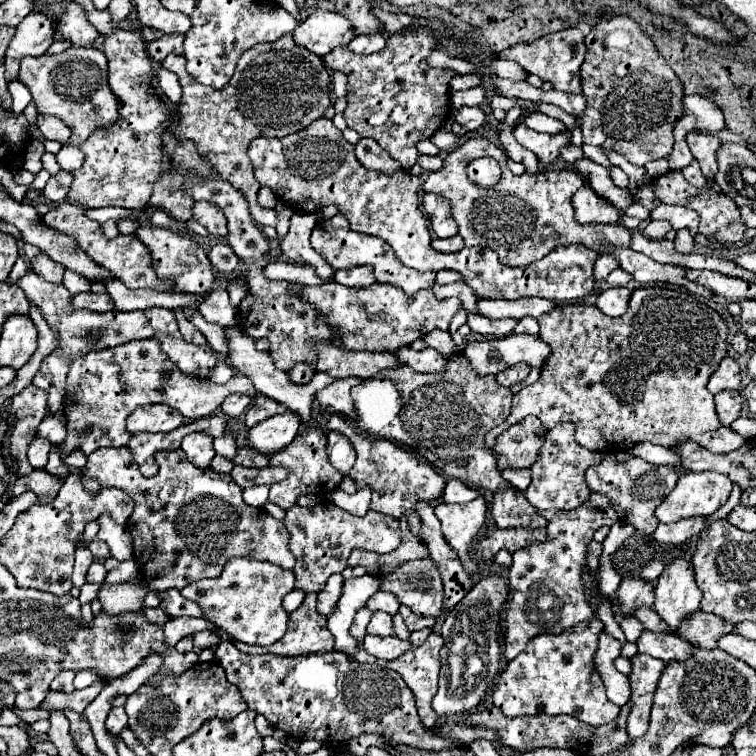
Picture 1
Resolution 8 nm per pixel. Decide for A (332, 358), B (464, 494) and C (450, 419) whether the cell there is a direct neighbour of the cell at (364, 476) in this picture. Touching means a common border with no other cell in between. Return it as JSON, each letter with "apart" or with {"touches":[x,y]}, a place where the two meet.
{"A":"apart","B":{"touches":[442,490]},"C":{"touches":[404,449]}}

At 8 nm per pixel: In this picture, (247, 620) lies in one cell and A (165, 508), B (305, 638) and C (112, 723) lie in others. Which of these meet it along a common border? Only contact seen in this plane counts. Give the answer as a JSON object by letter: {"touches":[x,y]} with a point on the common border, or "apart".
{"A":{"touches":[232,558]},"B":{"touches":[266,645]},"C":"apart"}

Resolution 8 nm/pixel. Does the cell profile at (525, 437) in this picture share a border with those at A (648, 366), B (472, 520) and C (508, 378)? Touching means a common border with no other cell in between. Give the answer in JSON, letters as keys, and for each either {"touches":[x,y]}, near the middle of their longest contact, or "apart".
{"A":{"touches":[518,422]},"B":"apart","C":"apart"}

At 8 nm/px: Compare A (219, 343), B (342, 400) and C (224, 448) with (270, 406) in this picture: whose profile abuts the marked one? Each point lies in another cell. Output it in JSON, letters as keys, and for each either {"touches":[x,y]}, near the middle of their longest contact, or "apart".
{"A":"apart","B":"apart","C":"apart"}

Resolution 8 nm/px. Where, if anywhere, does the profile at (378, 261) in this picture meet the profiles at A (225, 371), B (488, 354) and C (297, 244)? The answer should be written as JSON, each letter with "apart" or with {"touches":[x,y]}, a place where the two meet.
{"A":"apart","B":"apart","C":{"touches":[315,249]}}

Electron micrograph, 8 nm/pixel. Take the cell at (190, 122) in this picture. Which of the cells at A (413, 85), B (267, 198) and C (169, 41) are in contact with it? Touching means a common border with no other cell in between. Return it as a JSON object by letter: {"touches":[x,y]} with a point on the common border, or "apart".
{"A":{"touches":[325,64]},"B":{"touches":[259,203]},"C":{"touches":[169,55]}}

